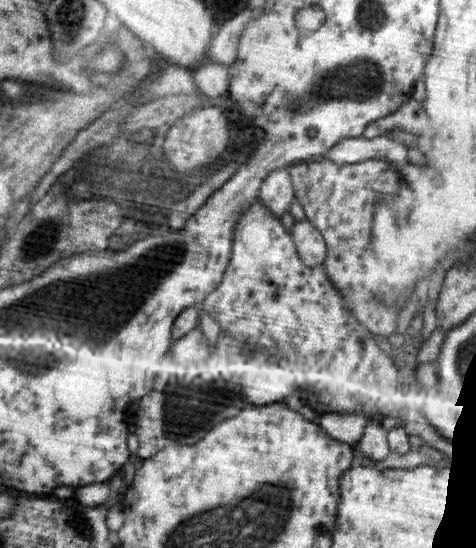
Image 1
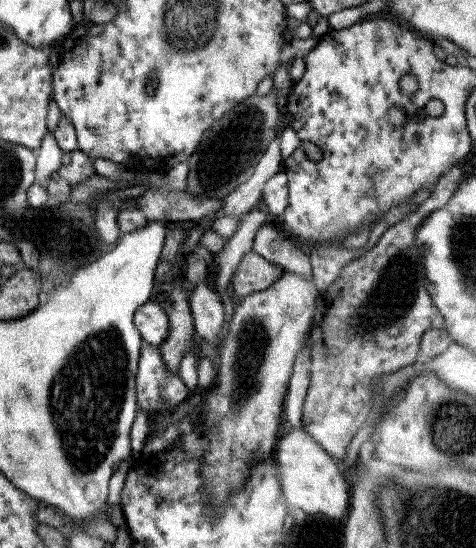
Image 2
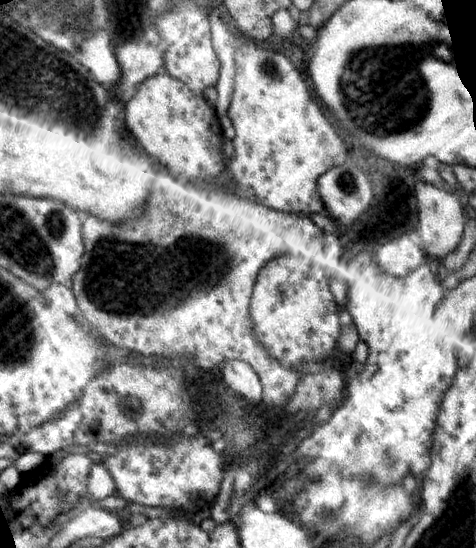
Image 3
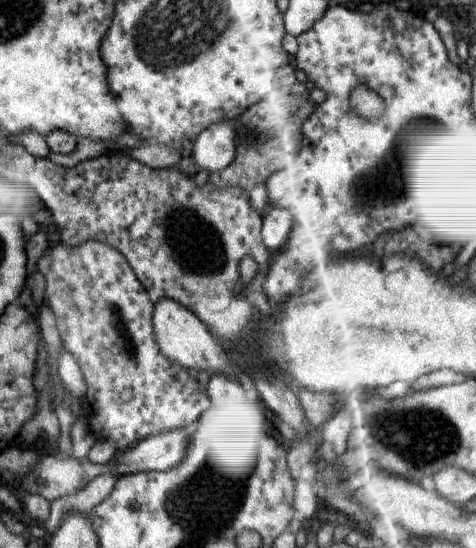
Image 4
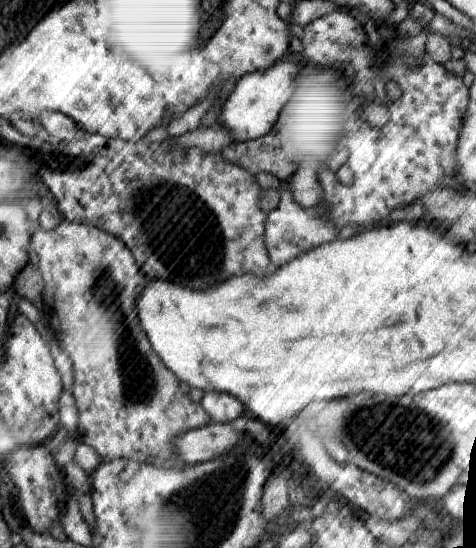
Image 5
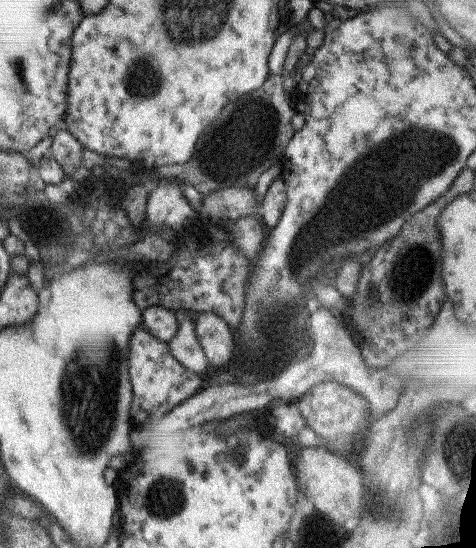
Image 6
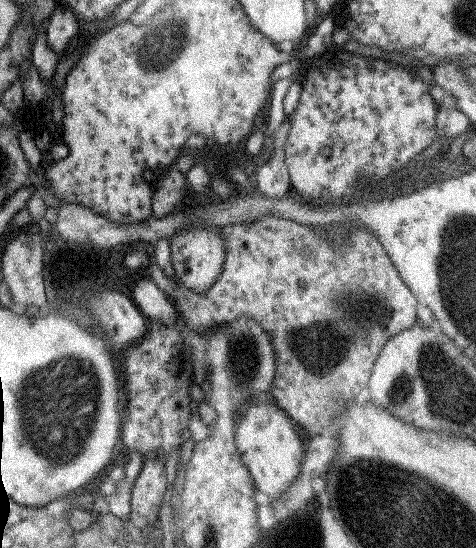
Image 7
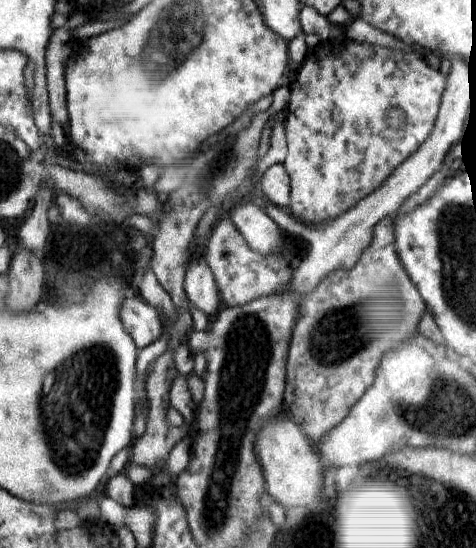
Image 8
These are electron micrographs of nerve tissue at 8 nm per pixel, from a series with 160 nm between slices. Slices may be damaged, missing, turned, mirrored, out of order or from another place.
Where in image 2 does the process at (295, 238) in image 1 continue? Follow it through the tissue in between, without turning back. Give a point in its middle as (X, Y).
(152, 322)

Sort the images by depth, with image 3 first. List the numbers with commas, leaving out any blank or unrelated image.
3, 7, 8, 2, 6, 1, 4, 5

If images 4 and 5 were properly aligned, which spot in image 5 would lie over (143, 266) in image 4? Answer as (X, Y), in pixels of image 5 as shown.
(141, 261)

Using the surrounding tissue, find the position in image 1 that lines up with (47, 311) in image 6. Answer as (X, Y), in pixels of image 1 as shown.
(426, 292)

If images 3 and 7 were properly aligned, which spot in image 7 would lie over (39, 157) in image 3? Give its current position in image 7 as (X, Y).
(401, 447)

